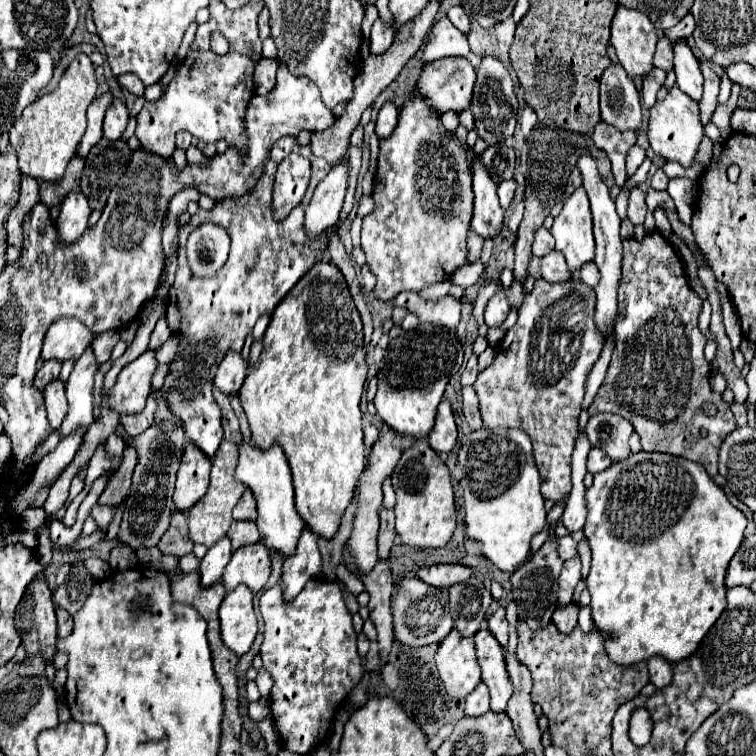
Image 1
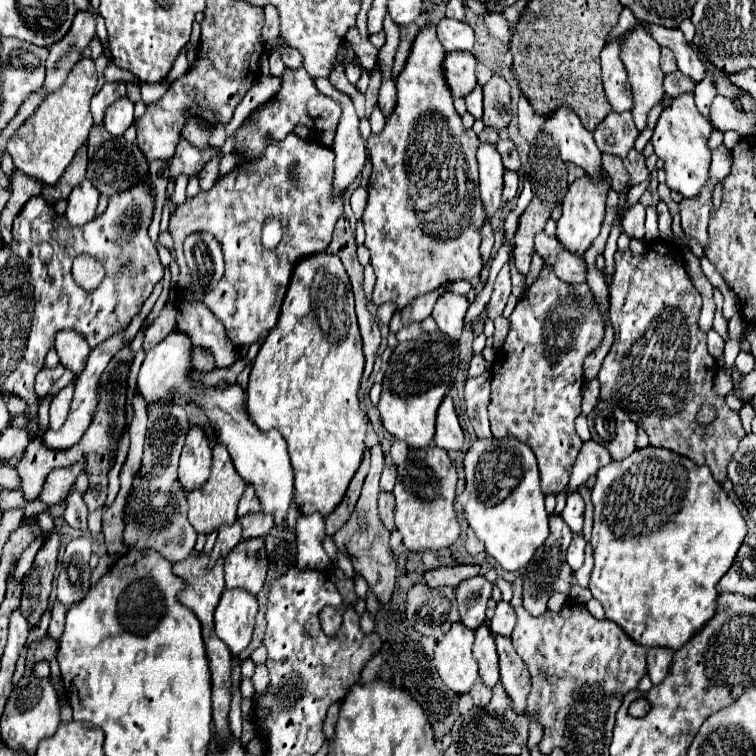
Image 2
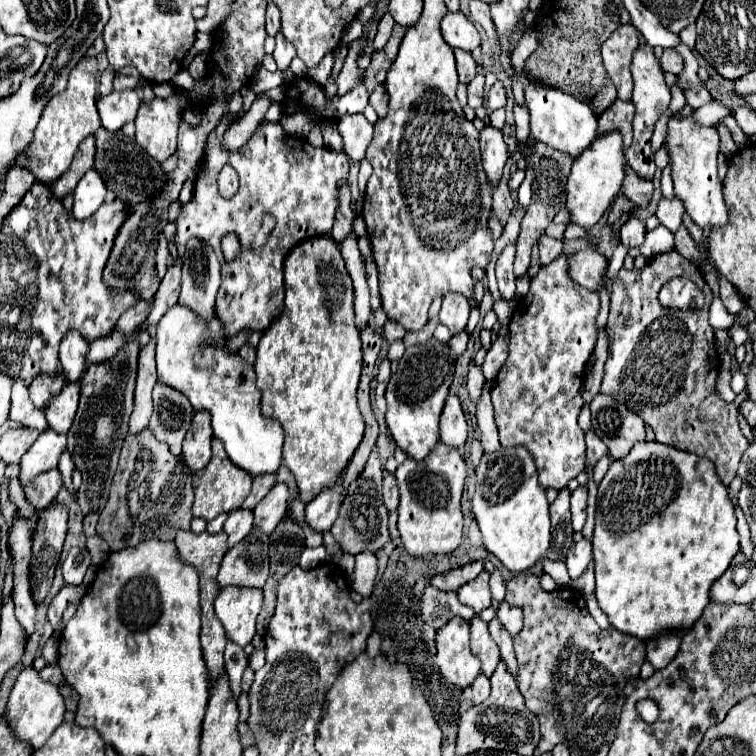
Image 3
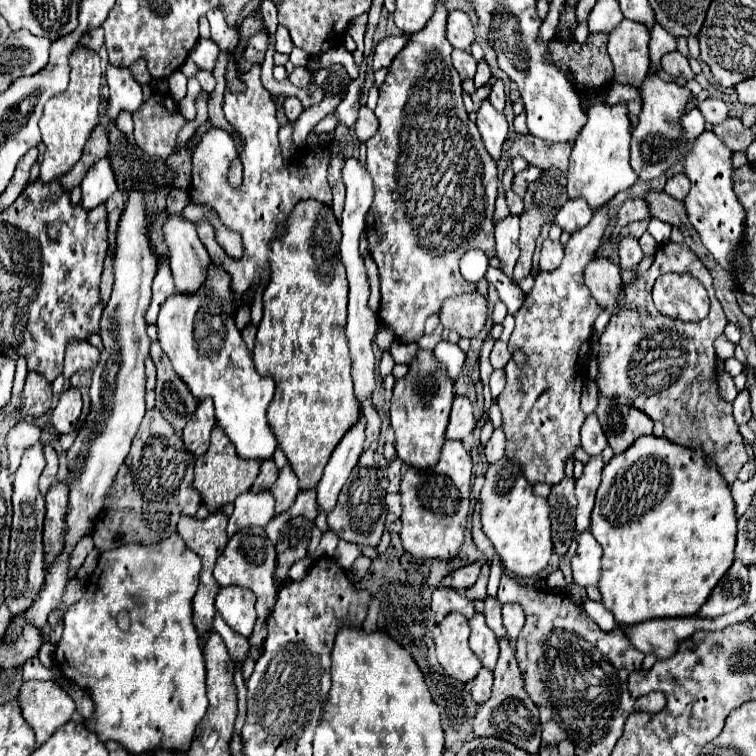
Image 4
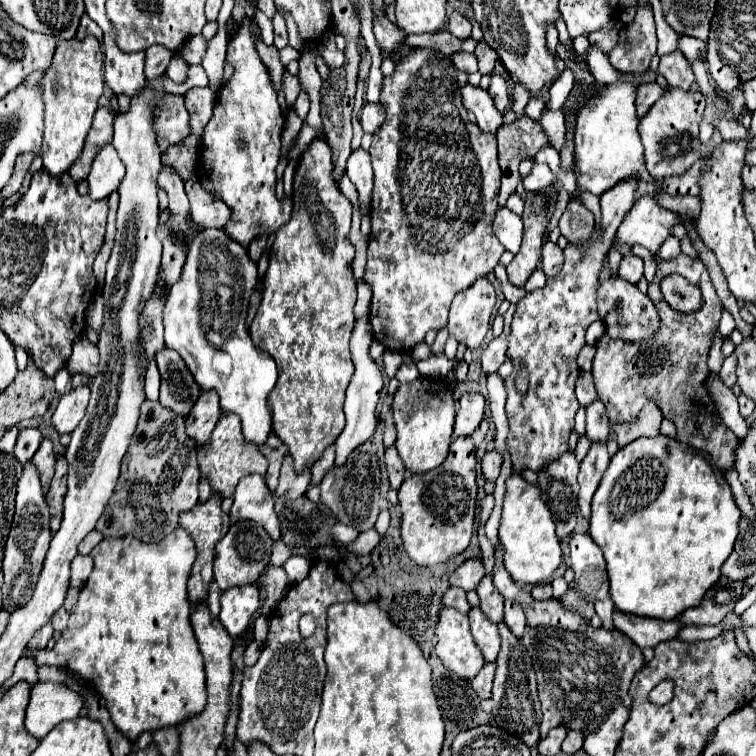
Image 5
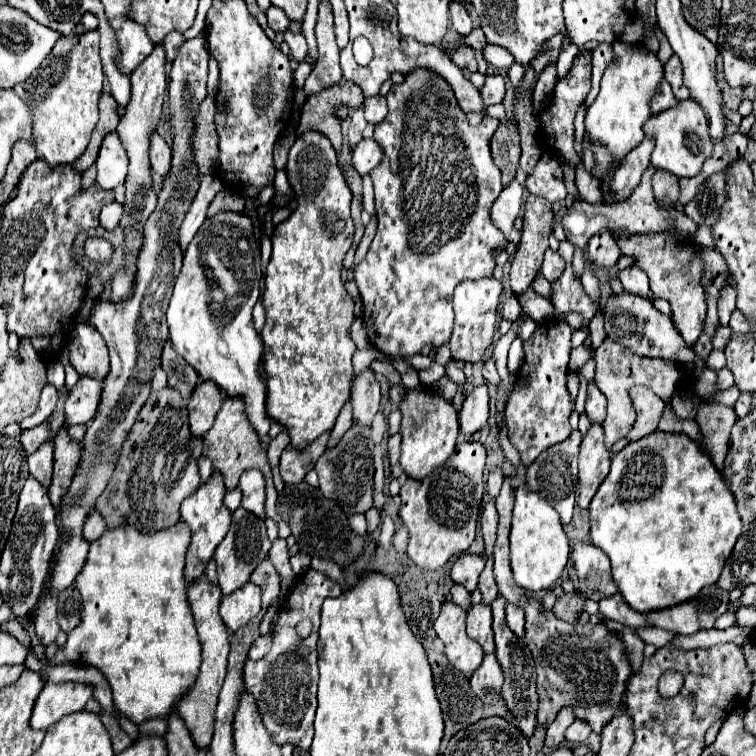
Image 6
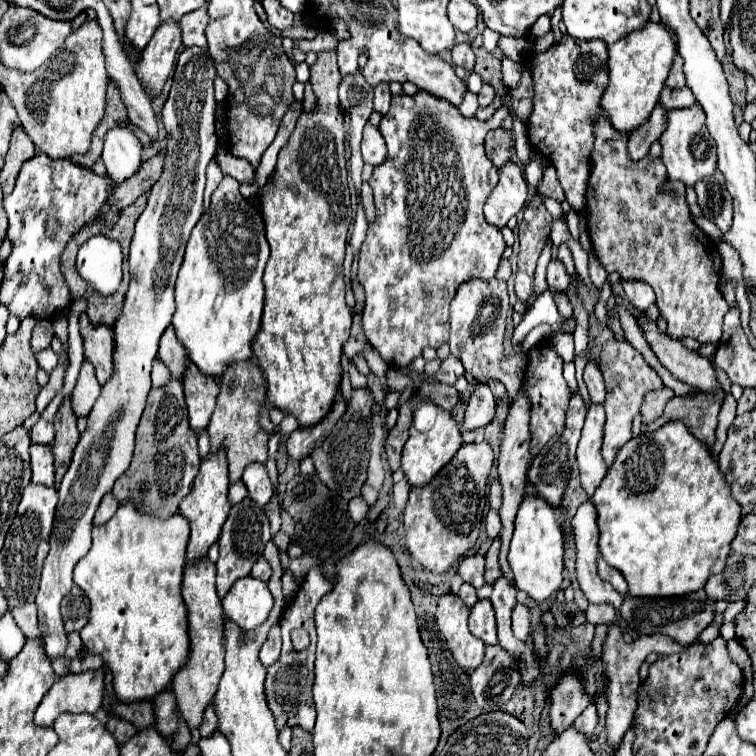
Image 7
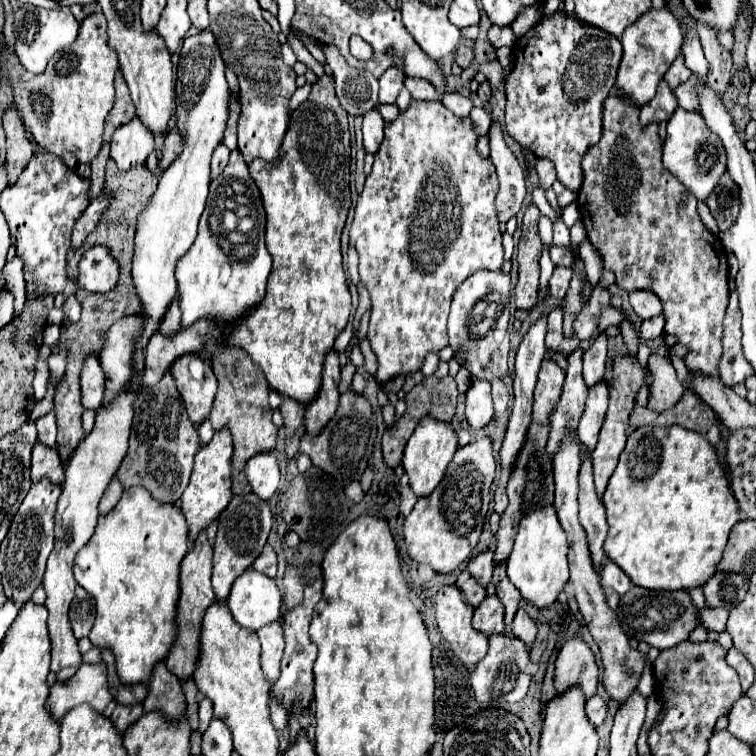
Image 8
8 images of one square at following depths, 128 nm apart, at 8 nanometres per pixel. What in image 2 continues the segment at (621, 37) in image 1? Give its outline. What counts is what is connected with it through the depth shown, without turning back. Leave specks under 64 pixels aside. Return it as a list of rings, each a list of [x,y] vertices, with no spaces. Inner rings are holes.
[[[634,26],[634,32],[630,36],[624,38],[622,44],[622,62],[628,70],[628,80],[632,84],[632,94],[634,94],[634,108],[632,108],[632,116],[634,116],[634,124],[638,128],[638,132],[646,130],[648,124],[648,112],[662,100],[664,96],[664,72],[660,70],[660,46],[656,44],[656,40],[640,26]]]

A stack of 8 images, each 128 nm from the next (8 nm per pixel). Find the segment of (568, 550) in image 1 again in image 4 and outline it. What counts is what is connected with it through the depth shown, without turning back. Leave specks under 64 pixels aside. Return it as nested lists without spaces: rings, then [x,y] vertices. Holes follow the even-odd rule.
[[[590,530],[582,532],[578,536],[578,550],[576,556],[572,558],[572,572],[574,572],[574,582],[582,588],[594,586],[598,588],[600,580],[600,558],[602,558],[602,548],[590,534]]]

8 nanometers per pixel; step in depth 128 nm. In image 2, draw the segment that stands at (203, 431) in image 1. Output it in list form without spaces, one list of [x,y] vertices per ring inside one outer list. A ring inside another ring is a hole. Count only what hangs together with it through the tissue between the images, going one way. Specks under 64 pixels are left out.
[[[288,134],[284,140],[268,140],[266,150],[262,156],[248,160],[246,164],[240,164],[234,172],[222,176],[208,192],[198,192],[196,196],[188,198],[182,206],[176,208],[176,212],[170,216],[170,234],[174,238],[174,250],[176,260],[180,264],[180,278],[178,278],[178,302],[192,298],[188,288],[188,266],[182,252],[182,242],[188,234],[194,232],[210,232],[214,238],[218,238],[226,272],[220,284],[204,296],[208,308],[212,308],[214,316],[224,324],[226,334],[234,346],[248,346],[254,344],[260,336],[266,336],[276,324],[280,316],[280,306],[288,288],[288,280],[292,274],[292,268],[296,266],[298,258],[304,258],[308,254],[324,252],[330,244],[334,224],[342,216],[344,206],[344,194],[332,192],[334,184],[334,152],[332,148],[316,142],[316,140],[302,140],[296,134]],[[268,216],[276,216],[282,222],[282,242],[274,250],[264,250],[260,242],[260,230]]]

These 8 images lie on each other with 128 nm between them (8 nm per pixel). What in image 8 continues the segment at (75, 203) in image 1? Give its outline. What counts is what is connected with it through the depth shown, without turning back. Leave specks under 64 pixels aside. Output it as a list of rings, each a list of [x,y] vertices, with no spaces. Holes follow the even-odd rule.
[[[138,118],[120,126],[110,142],[110,156],[116,160],[120,170],[130,170],[136,164],[144,164],[152,150],[154,138]]]

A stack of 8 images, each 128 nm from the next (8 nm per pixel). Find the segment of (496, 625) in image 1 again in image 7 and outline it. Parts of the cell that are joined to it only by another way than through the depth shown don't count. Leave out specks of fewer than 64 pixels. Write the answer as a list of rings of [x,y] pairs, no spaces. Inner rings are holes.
[[[516,604],[512,612],[512,630],[514,636],[522,642],[526,642],[532,634],[532,622],[530,622],[530,610],[524,604]]]

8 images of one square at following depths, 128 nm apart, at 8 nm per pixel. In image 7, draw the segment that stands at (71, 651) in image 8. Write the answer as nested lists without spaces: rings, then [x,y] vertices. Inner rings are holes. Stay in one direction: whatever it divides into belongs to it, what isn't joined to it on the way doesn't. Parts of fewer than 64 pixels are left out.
[[[184,48],[178,56],[174,82],[168,100],[162,110],[162,120],[168,132],[168,156],[160,180],[152,186],[148,204],[140,214],[134,238],[130,244],[130,288],[122,316],[114,324],[116,352],[114,352],[114,374],[102,386],[102,394],[96,400],[84,434],[68,472],[58,488],[60,500],[56,506],[54,528],[50,534],[50,552],[44,562],[40,590],[36,596],[38,624],[42,640],[46,644],[48,658],[64,658],[68,648],[68,634],[60,616],[60,602],[70,594],[72,570],[76,562],[90,550],[90,530],[94,512],[106,492],[120,474],[126,472],[132,450],[134,430],[144,412],[146,394],[150,392],[150,368],[158,354],[158,340],[174,316],[174,280],[184,258],[186,242],[202,216],[206,166],[216,154],[216,98],[214,98],[214,62],[204,54],[202,48]]]

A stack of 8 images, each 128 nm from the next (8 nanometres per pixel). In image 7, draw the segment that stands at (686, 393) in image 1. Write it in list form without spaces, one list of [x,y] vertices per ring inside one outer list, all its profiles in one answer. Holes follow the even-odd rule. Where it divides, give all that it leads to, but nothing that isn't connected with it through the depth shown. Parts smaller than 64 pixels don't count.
[[[608,340],[600,354],[600,370],[606,382],[606,426],[604,426],[604,444],[602,444],[602,458],[606,466],[612,466],[616,460],[618,450],[632,438],[632,420],[640,412],[642,400],[646,392],[662,388],[660,376],[650,368],[644,356],[632,348],[626,340]]]

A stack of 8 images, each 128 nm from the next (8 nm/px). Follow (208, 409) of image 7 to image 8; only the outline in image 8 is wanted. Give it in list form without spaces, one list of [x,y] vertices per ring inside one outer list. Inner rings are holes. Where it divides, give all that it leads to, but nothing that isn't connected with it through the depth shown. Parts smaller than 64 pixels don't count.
[[[184,354],[172,362],[170,374],[176,380],[192,424],[202,424],[204,418],[208,418],[216,396],[216,376],[208,362],[198,354]]]

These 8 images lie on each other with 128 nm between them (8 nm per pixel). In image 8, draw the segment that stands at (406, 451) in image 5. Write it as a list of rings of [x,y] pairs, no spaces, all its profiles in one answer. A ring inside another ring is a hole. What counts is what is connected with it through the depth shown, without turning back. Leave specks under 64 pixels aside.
[[[432,418],[420,420],[416,432],[410,436],[406,444],[404,460],[402,460],[402,466],[410,476],[410,486],[416,496],[428,496],[430,492],[434,492],[436,484],[440,484],[440,480],[444,478],[446,468],[452,462],[456,450],[458,450],[458,438],[450,428],[450,424],[436,424],[436,420]]]

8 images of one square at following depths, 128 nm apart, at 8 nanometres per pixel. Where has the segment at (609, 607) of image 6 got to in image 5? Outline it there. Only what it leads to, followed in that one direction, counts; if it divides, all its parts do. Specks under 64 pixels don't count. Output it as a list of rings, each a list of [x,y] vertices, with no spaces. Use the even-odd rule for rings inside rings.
[[[618,608],[612,612],[616,630],[624,632],[638,648],[654,648],[658,642],[672,640],[678,630],[682,628],[680,620],[658,620],[658,618],[644,618],[634,614],[624,614]]]

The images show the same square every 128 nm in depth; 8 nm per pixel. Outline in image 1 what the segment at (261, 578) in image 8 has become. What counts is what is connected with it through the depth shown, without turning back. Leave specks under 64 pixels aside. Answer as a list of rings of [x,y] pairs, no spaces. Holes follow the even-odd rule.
[[[240,584],[224,596],[220,604],[220,632],[224,644],[236,656],[250,650],[250,644],[258,632],[258,622],[252,608],[252,592],[246,584]]]

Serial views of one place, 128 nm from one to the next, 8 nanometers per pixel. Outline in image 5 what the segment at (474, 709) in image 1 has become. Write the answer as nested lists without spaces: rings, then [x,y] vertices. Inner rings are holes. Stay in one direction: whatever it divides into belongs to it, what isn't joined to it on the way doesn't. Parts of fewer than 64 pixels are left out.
[[[488,662],[488,664],[484,664],[484,668],[478,672],[478,676],[472,680],[472,688],[474,688],[474,692],[478,694],[478,698],[480,698],[480,700],[490,698],[490,694],[492,694],[494,670],[496,670],[496,664]]]

